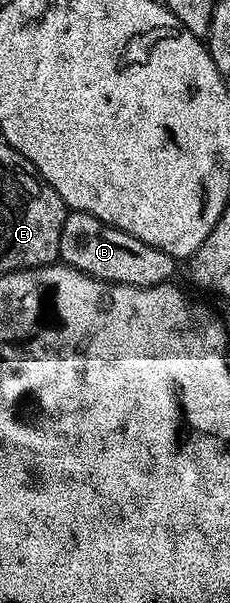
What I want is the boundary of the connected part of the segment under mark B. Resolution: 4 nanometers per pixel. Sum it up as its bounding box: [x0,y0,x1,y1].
[59,210,177,286]

